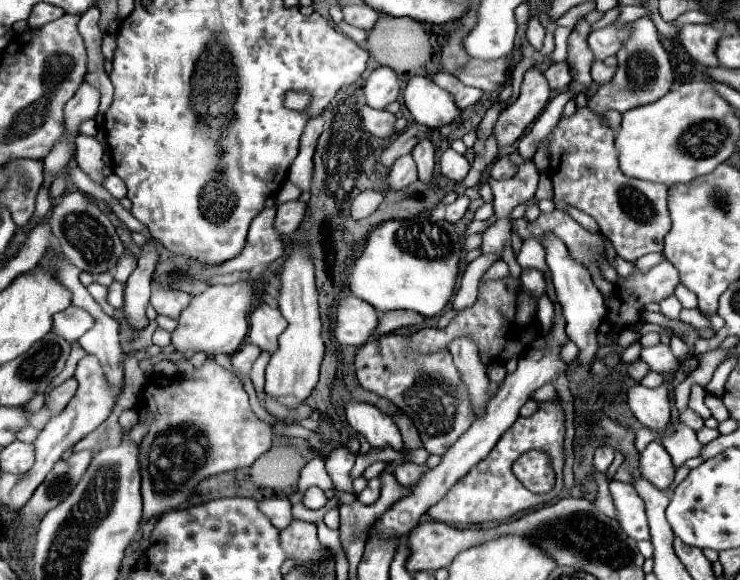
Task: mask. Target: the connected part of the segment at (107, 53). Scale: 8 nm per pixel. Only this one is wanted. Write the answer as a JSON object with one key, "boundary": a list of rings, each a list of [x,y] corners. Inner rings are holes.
{"boundary":[[[108,33],[108,37],[104,37],[102,41],[102,55],[106,61],[114,59],[114,51],[116,51],[116,35]]]}

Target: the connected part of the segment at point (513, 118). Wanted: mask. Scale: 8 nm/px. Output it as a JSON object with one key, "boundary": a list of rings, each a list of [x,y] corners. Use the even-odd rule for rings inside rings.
{"boundary":[[[540,67],[526,71],[520,91],[520,97],[498,115],[498,121],[492,129],[498,147],[508,147],[520,139],[526,127],[544,111],[550,97],[550,87]]]}

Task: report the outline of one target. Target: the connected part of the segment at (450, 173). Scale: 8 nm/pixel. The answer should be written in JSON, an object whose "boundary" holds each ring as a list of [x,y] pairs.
{"boundary":[[[446,149],[440,157],[440,171],[442,171],[442,177],[450,179],[450,181],[462,181],[466,175],[468,175],[468,169],[470,169],[470,163],[464,155],[456,153],[454,149]]]}

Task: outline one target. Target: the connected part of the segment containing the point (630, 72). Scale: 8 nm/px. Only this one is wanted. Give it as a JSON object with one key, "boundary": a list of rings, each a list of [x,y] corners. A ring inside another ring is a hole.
{"boundary":[[[642,17],[630,25],[632,25],[632,35],[628,37],[624,47],[616,55],[618,57],[616,75],[612,77],[610,83],[602,85],[596,91],[596,95],[588,101],[588,107],[592,111],[608,113],[614,109],[614,111],[626,113],[628,109],[658,101],[662,95],[666,95],[666,91],[670,91],[670,87],[674,83],[676,73],[672,69],[668,53],[664,51],[662,43],[658,41],[658,31],[656,31],[654,23],[648,17]]]}

